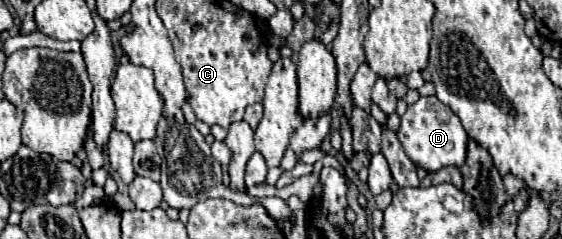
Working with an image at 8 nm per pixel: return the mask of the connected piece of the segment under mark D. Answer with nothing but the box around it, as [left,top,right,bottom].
[397,95,469,173]

